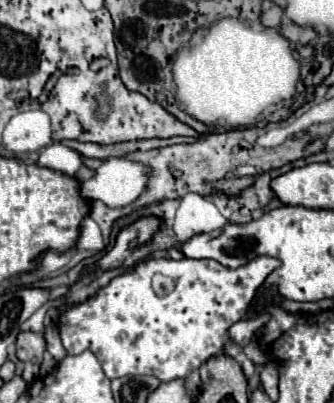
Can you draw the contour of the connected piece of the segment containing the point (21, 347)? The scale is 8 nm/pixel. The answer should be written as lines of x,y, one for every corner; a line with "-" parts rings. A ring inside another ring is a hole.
20,333
18,343
16,343
18,359
26,363
24,367
24,381
32,383
32,379
38,375
38,367
42,363
42,353
46,349
44,337
38,333

